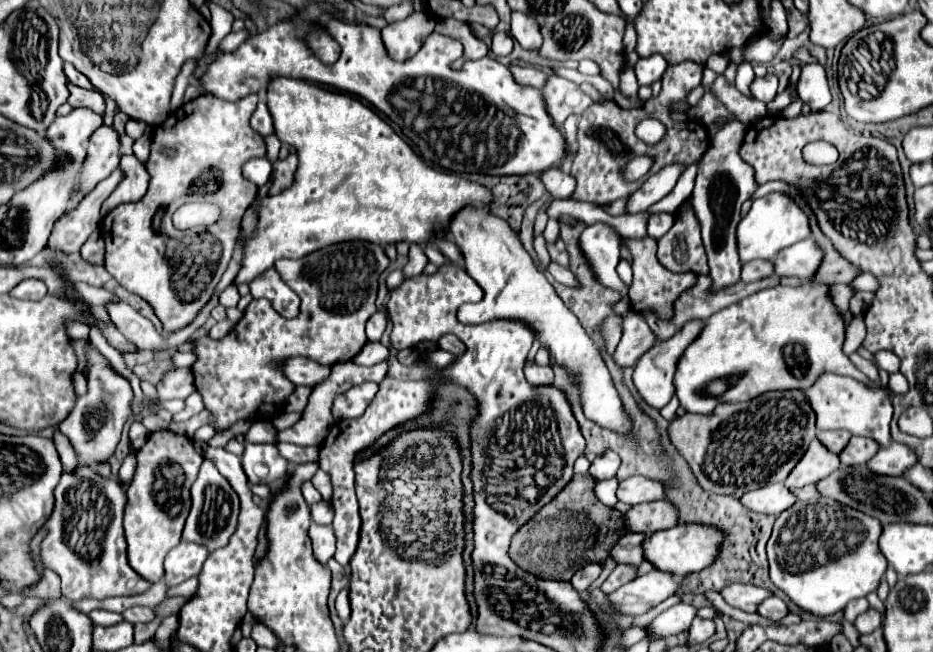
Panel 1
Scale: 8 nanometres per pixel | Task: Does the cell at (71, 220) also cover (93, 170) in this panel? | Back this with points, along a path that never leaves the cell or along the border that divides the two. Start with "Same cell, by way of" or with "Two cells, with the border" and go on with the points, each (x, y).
Two cells, with the border (70, 206), (76, 206), (84, 198), (84, 195), (87, 195), (101, 180), (107, 179), (119, 168)

